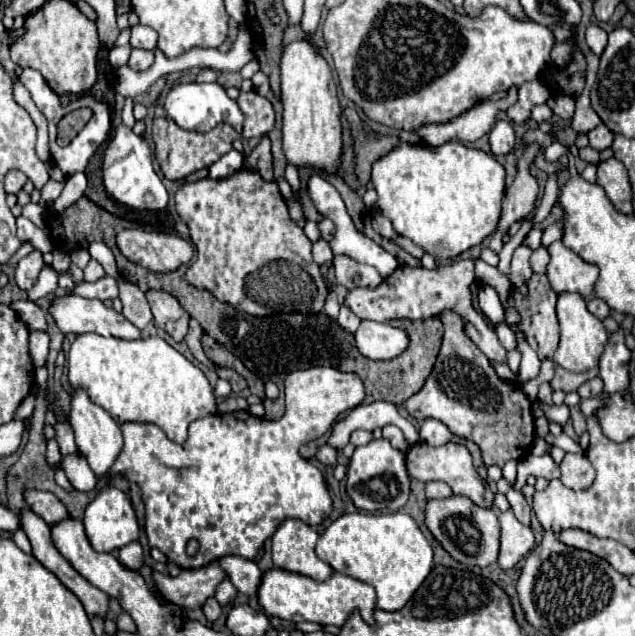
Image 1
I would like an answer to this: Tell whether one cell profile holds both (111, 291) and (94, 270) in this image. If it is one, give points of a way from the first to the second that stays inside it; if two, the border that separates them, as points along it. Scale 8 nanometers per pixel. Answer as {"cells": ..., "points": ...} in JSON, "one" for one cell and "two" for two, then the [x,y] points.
{"cells":"two","points":[[84,281],[90,283],[97,282],[97,280],[104,278],[106,275]]}

